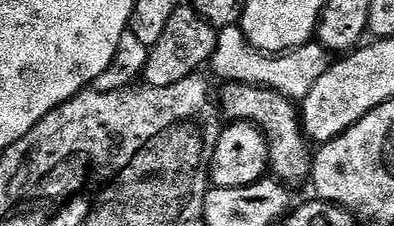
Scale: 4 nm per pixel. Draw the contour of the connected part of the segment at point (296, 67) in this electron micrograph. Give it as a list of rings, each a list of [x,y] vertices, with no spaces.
[[[238,24],[220,28],[217,37],[218,43],[211,55],[209,68],[222,80],[221,82],[264,87],[292,101],[303,100],[309,89],[313,89],[317,81],[321,81],[321,77],[333,62],[332,52],[326,51],[318,41],[306,43],[281,55],[268,55],[266,51],[250,47]]]

